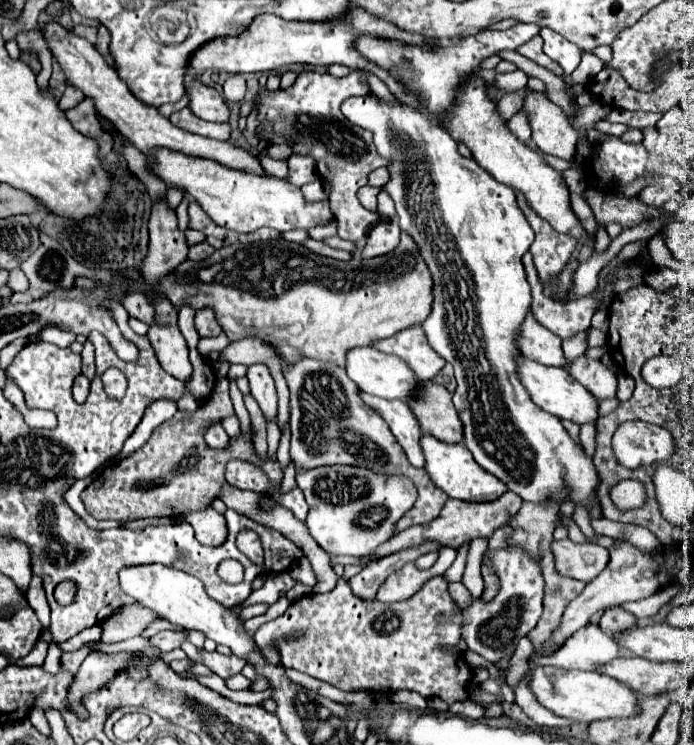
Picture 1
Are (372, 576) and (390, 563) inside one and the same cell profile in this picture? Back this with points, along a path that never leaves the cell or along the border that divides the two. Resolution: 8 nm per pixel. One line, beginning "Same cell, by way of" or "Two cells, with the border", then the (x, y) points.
Same cell, by way of (381, 569)

